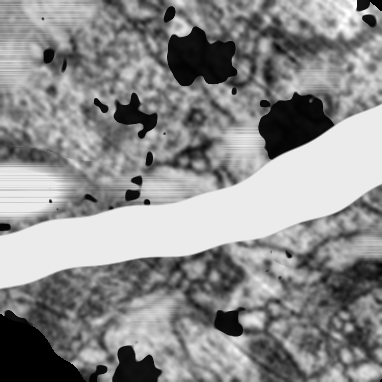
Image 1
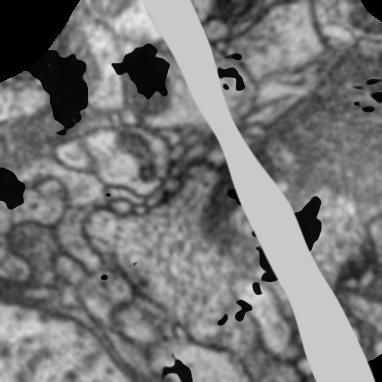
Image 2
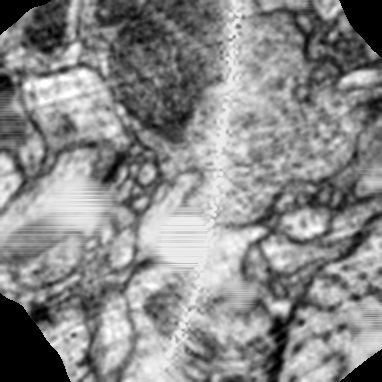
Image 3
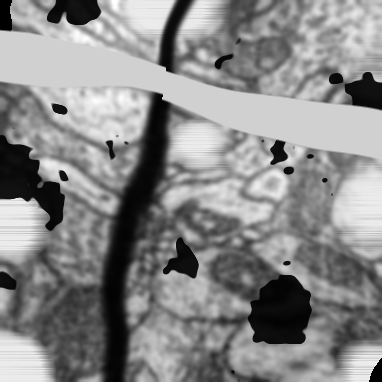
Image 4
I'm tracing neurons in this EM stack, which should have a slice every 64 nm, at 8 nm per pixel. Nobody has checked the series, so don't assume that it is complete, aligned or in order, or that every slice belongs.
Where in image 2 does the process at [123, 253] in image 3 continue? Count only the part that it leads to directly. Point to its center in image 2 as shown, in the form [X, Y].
[72, 154]

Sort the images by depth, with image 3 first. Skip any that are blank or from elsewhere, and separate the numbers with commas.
3, 1, 4, 2

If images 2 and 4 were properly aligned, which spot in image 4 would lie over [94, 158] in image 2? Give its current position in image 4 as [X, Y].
[256, 191]

